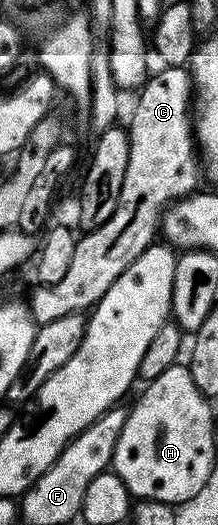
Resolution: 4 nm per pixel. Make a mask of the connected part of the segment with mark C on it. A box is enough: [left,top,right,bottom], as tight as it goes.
[26,66,202,325]

